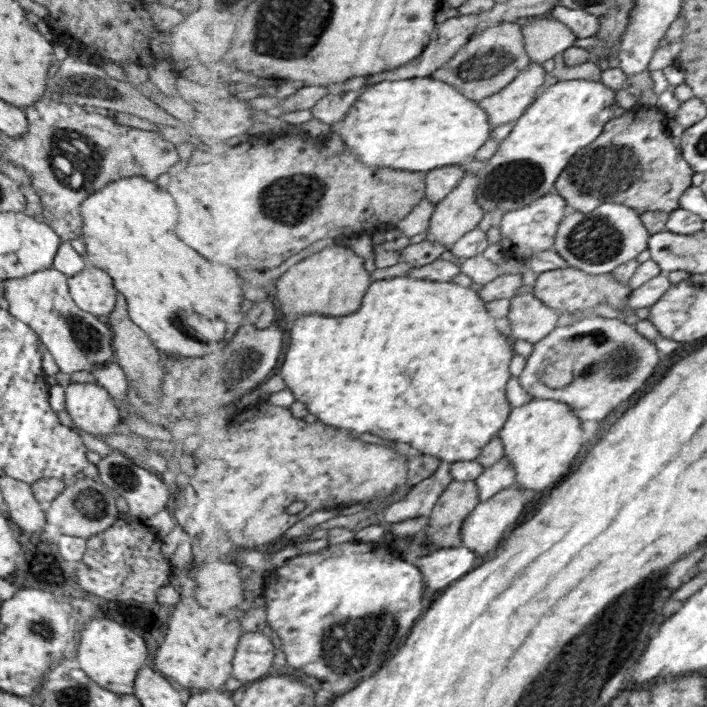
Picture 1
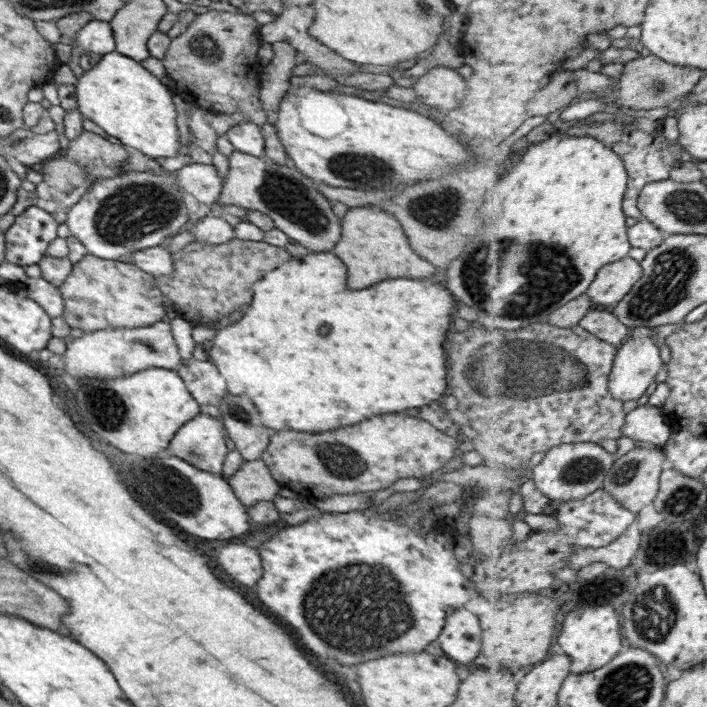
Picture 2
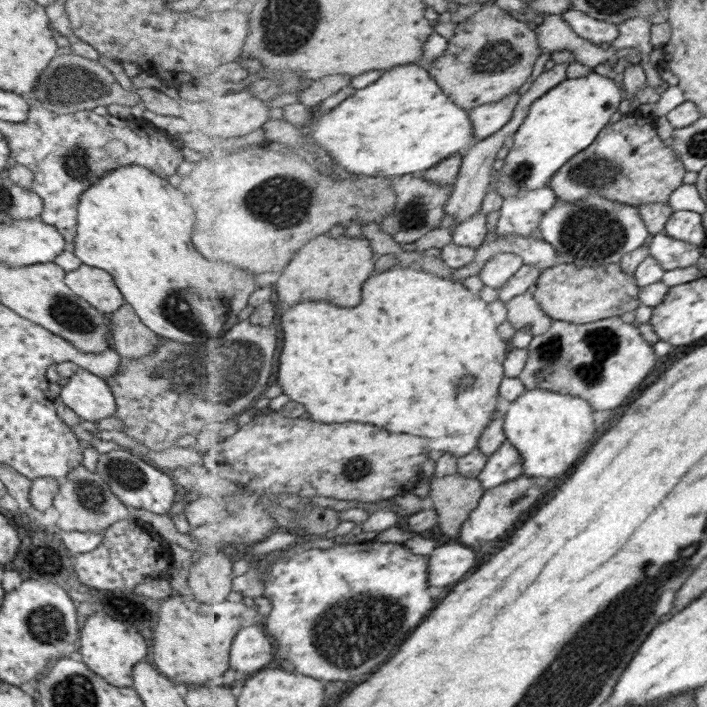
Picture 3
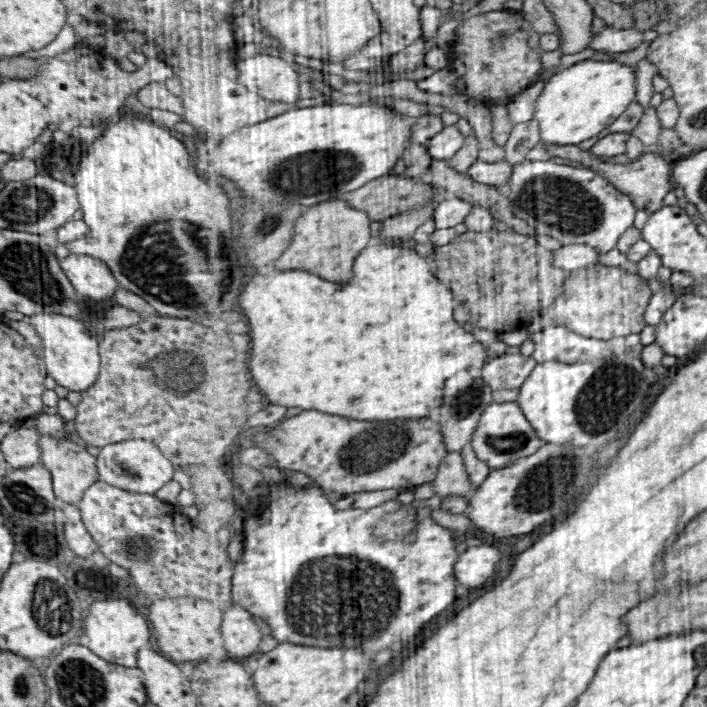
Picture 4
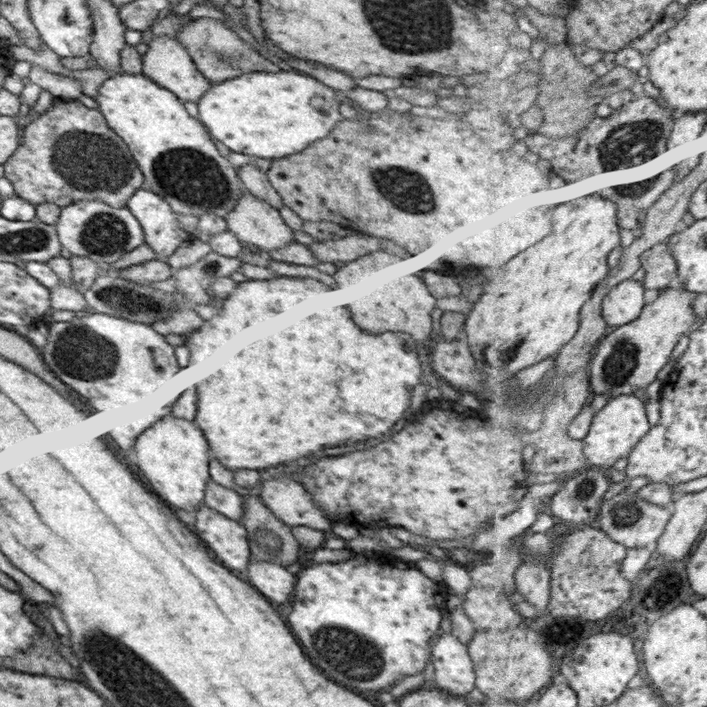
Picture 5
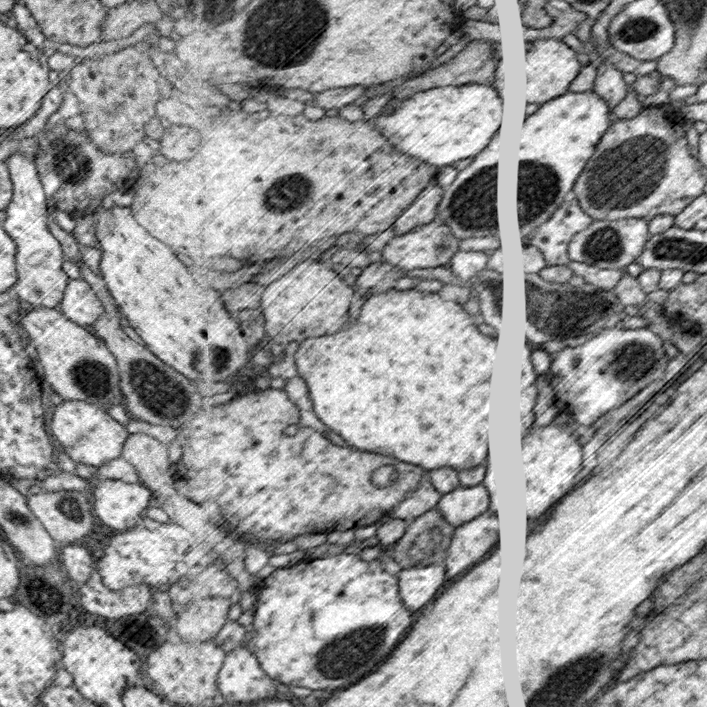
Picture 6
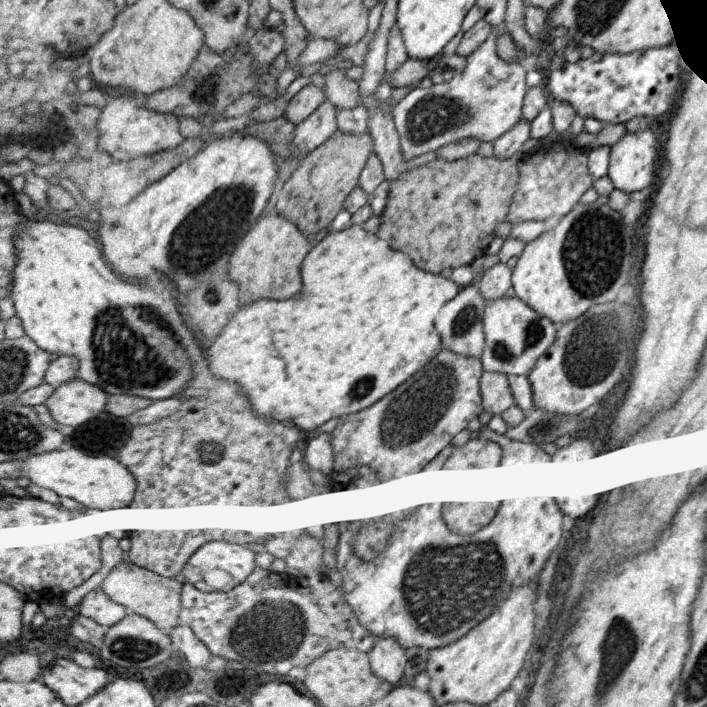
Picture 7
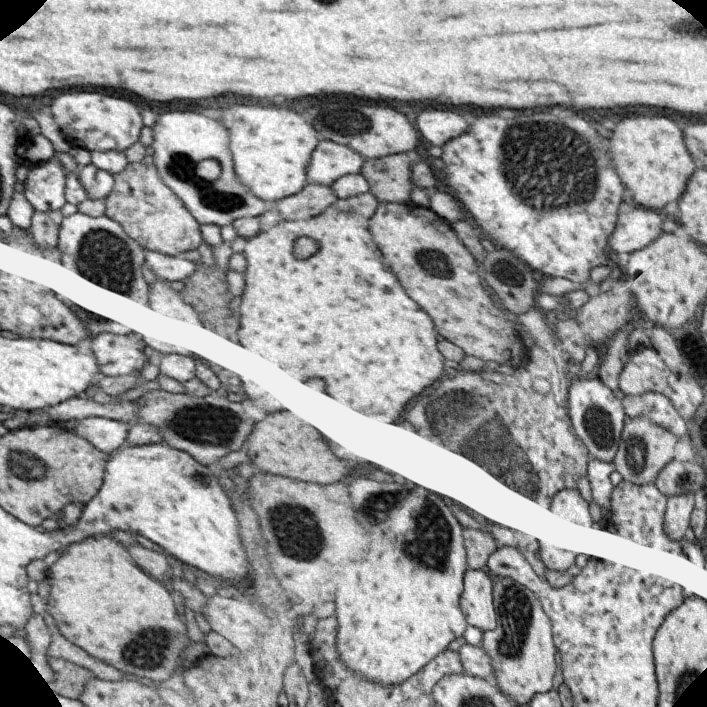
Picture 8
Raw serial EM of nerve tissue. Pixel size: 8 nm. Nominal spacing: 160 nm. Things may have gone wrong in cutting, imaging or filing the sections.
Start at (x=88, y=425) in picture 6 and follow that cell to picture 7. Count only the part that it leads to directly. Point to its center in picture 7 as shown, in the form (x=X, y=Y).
(x=104, y=484)

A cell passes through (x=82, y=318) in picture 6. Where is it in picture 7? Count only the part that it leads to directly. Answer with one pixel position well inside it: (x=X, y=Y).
(x=73, y=404)

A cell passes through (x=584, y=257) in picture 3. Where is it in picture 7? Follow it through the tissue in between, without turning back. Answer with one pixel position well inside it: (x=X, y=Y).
(x=488, y=98)

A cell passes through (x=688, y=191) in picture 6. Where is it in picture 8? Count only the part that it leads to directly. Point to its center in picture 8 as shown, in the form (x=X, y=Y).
(x=25, y=304)

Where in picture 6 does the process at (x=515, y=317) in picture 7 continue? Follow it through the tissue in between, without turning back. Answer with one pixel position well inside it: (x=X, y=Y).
(x=465, y=504)

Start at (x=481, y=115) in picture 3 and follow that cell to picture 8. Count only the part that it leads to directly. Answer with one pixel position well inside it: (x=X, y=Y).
(x=108, y=434)

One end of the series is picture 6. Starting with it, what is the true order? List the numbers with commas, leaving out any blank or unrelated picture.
6, 5, 1, 3, 8, 2, 4, 7

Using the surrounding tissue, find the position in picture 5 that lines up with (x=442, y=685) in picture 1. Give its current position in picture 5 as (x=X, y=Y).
(x=268, y=693)

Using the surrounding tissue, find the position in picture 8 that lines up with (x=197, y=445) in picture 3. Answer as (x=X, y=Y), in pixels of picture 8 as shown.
(x=533, y=392)

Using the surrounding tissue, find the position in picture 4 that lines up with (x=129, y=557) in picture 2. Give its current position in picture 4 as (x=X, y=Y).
(x=577, y=557)

